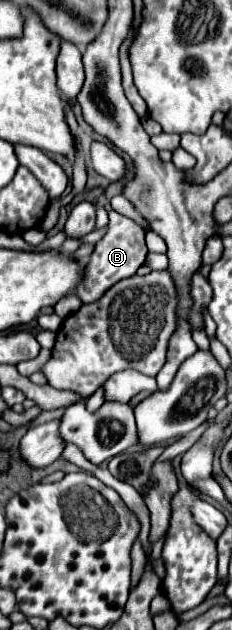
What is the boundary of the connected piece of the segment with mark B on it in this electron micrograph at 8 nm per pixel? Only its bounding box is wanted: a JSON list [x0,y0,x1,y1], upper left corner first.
[76,211,148,305]

